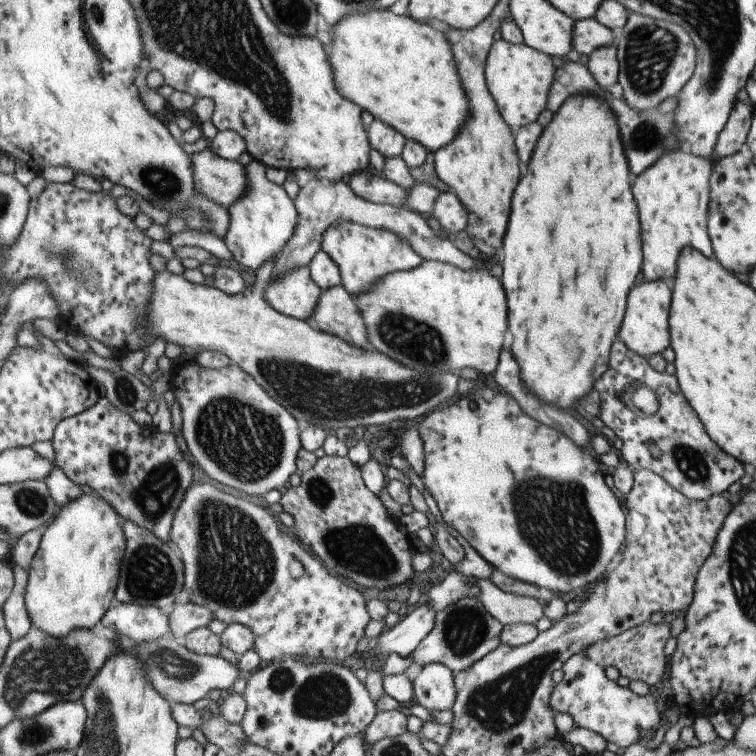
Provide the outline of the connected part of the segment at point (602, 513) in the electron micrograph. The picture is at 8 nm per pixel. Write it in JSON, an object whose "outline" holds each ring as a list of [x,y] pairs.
{"outline":[[[483,388],[483,390],[471,390],[469,396],[463,396],[458,402],[453,402],[451,408],[445,406],[427,414],[417,428],[424,451],[423,473],[419,478],[435,500],[445,524],[462,536],[467,544],[479,554],[479,557],[483,558],[492,568],[523,583],[531,583],[536,587],[551,590],[554,594],[558,592],[563,594],[564,591],[579,590],[579,588],[585,589],[591,586],[591,582],[597,582],[597,578],[601,578],[601,574],[605,572],[607,560],[615,560],[613,558],[615,552],[623,548],[623,532],[625,532],[626,522],[623,506],[605,485],[603,475],[598,468],[600,462],[590,449],[578,448],[563,434],[531,420],[521,410],[517,410],[517,416],[515,416],[515,410],[517,410],[517,404],[507,394],[495,392],[493,388]]]}

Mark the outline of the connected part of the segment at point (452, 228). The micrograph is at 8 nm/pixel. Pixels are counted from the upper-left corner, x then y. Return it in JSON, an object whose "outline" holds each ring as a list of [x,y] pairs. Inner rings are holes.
{"outline":[[[452,191],[439,193],[430,213],[443,230],[453,233],[454,236],[466,228],[466,211]]]}

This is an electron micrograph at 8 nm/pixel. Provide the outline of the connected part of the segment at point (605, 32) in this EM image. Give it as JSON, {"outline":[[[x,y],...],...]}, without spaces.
{"outline":[[[594,18],[574,22],[572,50],[574,56],[588,56],[593,50],[616,42],[617,33],[604,28]]]}

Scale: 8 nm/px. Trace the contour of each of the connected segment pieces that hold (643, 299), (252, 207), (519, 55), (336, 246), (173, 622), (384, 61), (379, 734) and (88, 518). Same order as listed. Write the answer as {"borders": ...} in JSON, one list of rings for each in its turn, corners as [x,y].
{"borders":[[[[641,282],[633,286],[627,294],[627,306],[625,316],[621,322],[621,328],[617,336],[621,338],[623,345],[634,354],[648,358],[657,355],[670,346],[668,332],[668,311],[671,303],[671,290],[665,282]]],[[[253,159],[244,167],[247,172],[248,190],[239,201],[227,207],[230,224],[223,242],[236,264],[255,273],[283,251],[298,226],[298,213],[294,202],[288,199],[282,186],[266,180],[263,165]]],[[[501,39],[491,44],[484,63],[484,82],[498,112],[501,112],[501,118],[509,128],[521,128],[529,122],[535,122],[539,110],[545,108],[555,70],[548,55],[532,50],[524,43],[508,44]]],[[[349,222],[329,226],[321,237],[320,250],[337,266],[340,286],[353,297],[370,292],[370,287],[386,275],[411,271],[425,261],[414,252],[409,243],[395,233]]],[[[194,603],[179,604],[172,607],[168,615],[168,630],[175,640],[183,641],[189,632],[207,627],[212,619],[215,619],[212,613],[203,606]]],[[[388,9],[345,16],[331,30],[335,38],[325,52],[329,54],[335,86],[347,100],[355,102],[361,106],[362,112],[369,112],[374,120],[385,122],[403,138],[421,144],[425,151],[431,153],[444,148],[459,135],[468,117],[471,117],[470,105],[443,30],[436,26],[418,24],[407,15],[394,16]]],[[[403,708],[396,710],[377,712],[367,729],[362,732],[364,743],[370,746],[379,740],[388,737],[395,737],[407,731],[407,713]]],[[[85,490],[77,499],[64,503],[60,508],[43,531],[39,548],[31,558],[26,572],[28,576],[24,595],[31,627],[53,637],[65,637],[75,629],[94,630],[99,627],[101,616],[104,616],[109,602],[114,598],[120,563],[126,548],[122,530],[125,519],[95,492]]]]}

